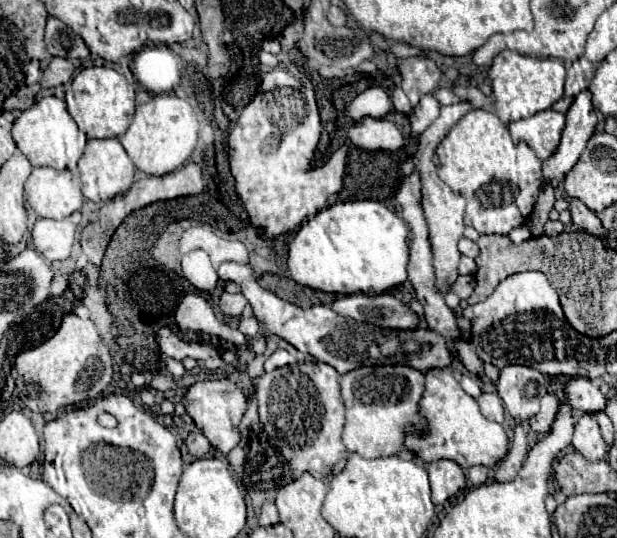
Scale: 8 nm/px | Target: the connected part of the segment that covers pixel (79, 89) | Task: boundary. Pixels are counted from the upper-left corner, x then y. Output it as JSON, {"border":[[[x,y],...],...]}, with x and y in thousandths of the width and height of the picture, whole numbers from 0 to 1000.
{"border":[[[144,123],[105,160],[105,188],[109,208],[122,223],[128,245],[135,245],[141,271],[141,260],[180,260],[203,249],[219,208],[219,164],[183,126]]]}

